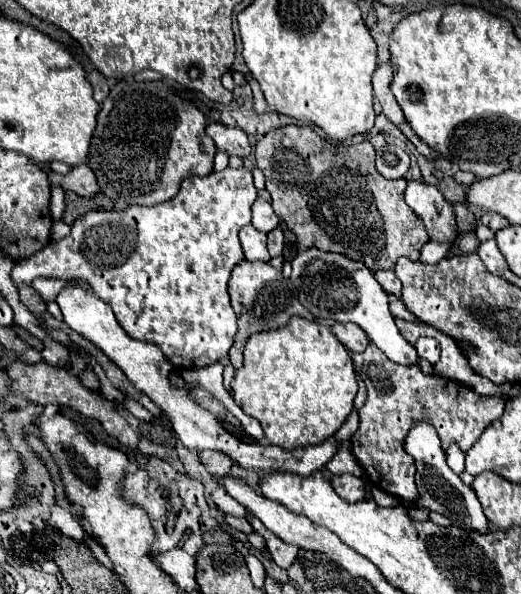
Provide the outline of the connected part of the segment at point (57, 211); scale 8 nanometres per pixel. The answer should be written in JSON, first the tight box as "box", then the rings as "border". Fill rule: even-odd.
{"box":[51,187,65,219],"border":[[[53,187],[51,189],[51,215],[53,219],[61,219],[65,211],[65,191],[61,187]]]}

